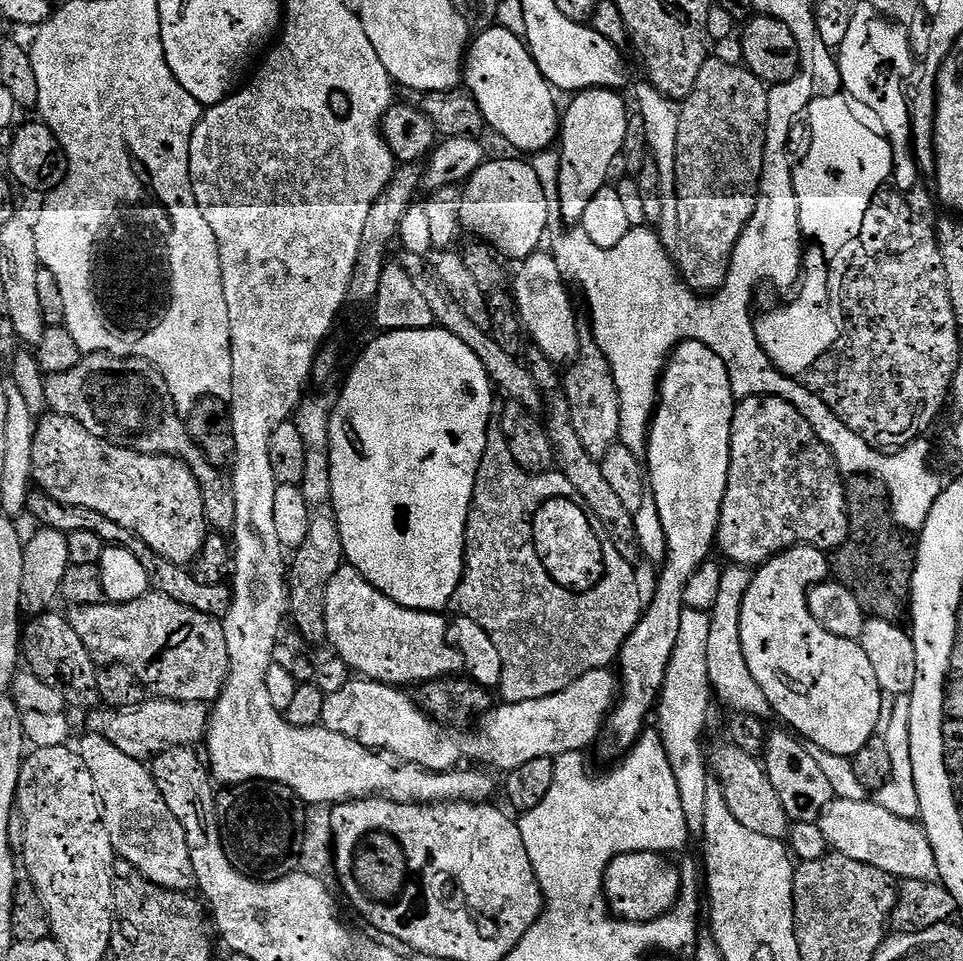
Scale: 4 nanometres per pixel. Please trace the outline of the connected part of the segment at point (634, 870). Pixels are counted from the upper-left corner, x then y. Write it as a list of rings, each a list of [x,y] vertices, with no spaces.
[[[631,852],[615,856],[604,875],[604,897],[612,915],[635,924],[651,924],[667,917],[680,899],[680,870],[664,854]]]

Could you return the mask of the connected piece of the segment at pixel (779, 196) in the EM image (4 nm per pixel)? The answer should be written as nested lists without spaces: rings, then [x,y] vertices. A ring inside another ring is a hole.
[[[794,79],[790,82],[780,83],[773,85],[768,92],[767,96],[767,140],[766,150],[763,154],[763,170],[762,178],[759,184],[759,196],[758,202],[755,204],[755,212],[751,215],[750,222],[747,223],[746,230],[742,232],[742,238],[738,240],[738,244],[734,248],[734,254],[731,256],[730,270],[728,271],[728,277],[722,287],[716,289],[711,294],[697,294],[684,283],[683,278],[680,277],[680,270],[676,266],[676,261],[670,255],[670,249],[664,245],[660,240],[659,231],[653,230],[651,227],[645,226],[642,228],[631,228],[626,234],[626,238],[622,242],[618,242],[618,246],[613,248],[603,248],[602,246],[594,246],[594,242],[590,242],[590,238],[586,238],[584,229],[579,226],[569,227],[568,232],[560,232],[556,236],[556,241],[550,245],[550,251],[552,257],[558,262],[558,270],[563,274],[565,281],[573,282],[576,280],[578,287],[584,291],[584,300],[588,303],[588,316],[592,319],[592,325],[590,325],[590,331],[594,339],[596,339],[597,346],[602,350],[602,354],[606,356],[610,362],[610,370],[614,374],[614,382],[618,386],[618,402],[620,403],[620,438],[619,443],[625,444],[635,456],[643,457],[648,451],[648,429],[652,422],[652,414],[656,411],[656,405],[658,403],[658,389],[660,387],[660,378],[664,374],[664,366],[668,363],[668,357],[672,355],[672,351],[679,346],[684,340],[697,340],[702,342],[706,346],[710,346],[710,350],[714,350],[714,354],[718,354],[718,358],[722,358],[722,362],[726,362],[726,370],[730,374],[730,382],[732,383],[732,389],[737,398],[746,396],[781,396],[783,400],[791,402],[795,408],[810,422],[810,426],[814,430],[814,434],[818,434],[818,438],[823,444],[830,450],[830,454],[834,454],[836,459],[836,465],[840,467],[841,473],[847,474],[848,476],[857,476],[858,474],[866,473],[867,476],[876,476],[882,481],[883,484],[888,485],[890,493],[890,503],[892,506],[892,514],[896,522],[897,528],[903,530],[908,534],[919,533],[920,529],[924,527],[926,518],[930,514],[930,510],[934,506],[934,502],[942,491],[942,483],[935,476],[934,473],[928,469],[928,444],[927,439],[917,438],[912,444],[909,444],[907,448],[902,448],[896,451],[881,450],[873,448],[871,444],[867,444],[862,437],[858,434],[854,434],[854,430],[850,430],[850,426],[846,426],[846,422],[842,422],[842,418],[838,418],[838,414],[834,414],[834,410],[830,410],[830,406],[826,406],[826,402],[822,402],[822,398],[816,393],[812,392],[805,386],[799,379],[788,376],[784,372],[780,372],[779,369],[772,364],[772,360],[761,348],[758,338],[755,334],[755,321],[754,313],[752,314],[752,300],[753,294],[756,288],[768,284],[776,290],[788,290],[792,286],[793,288],[799,283],[803,271],[803,257],[800,254],[799,249],[799,233],[798,233],[798,201],[792,200],[792,195],[796,192],[796,187],[793,186],[790,180],[790,171],[788,169],[788,161],[785,160],[784,155],[784,141],[787,140],[788,133],[788,121],[792,119],[792,115],[795,115],[796,111],[804,107],[805,100],[808,100],[808,88],[804,88],[804,84],[796,84]]]

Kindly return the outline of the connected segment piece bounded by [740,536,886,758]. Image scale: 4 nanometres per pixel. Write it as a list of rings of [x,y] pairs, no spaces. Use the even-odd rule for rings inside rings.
[[[841,536],[841,540],[837,544],[823,545],[821,548],[816,546],[815,541],[811,540],[793,540],[784,547],[776,548],[766,564],[761,564],[755,569],[752,581],[750,582],[750,590],[746,590],[746,598],[742,602],[742,654],[746,654],[746,666],[750,666],[750,674],[754,674],[754,682],[758,682],[758,686],[762,686],[762,694],[766,694],[766,698],[770,702],[773,713],[778,717],[781,716],[785,720],[787,727],[791,729],[797,737],[803,738],[808,744],[818,746],[822,750],[826,750],[830,754],[838,754],[839,756],[847,756],[849,758],[858,754],[858,750],[862,750],[862,746],[866,746],[866,742],[870,742],[870,738],[877,735],[878,729],[882,724],[882,716],[885,713],[886,701],[885,693],[880,691],[878,680],[874,678],[874,669],[870,666],[870,658],[866,658],[866,650],[862,650],[859,642],[847,640],[846,638],[838,638],[838,634],[830,634],[830,630],[826,630],[814,618],[814,614],[810,614],[810,606],[808,605],[808,589],[813,584],[821,584],[830,576],[830,560],[824,556],[830,556],[842,546],[846,546],[848,536]]]

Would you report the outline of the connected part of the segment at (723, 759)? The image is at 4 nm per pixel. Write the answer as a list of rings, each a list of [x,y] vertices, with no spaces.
[[[725,743],[716,753],[711,753],[710,768],[714,773],[715,783],[720,785],[726,798],[726,806],[746,830],[754,830],[754,834],[762,834],[762,838],[784,840],[790,831],[790,821],[786,810],[782,810],[782,802],[778,802],[778,793],[770,786],[770,778],[763,763],[757,757],[746,754],[746,750],[738,750],[732,743]]]

